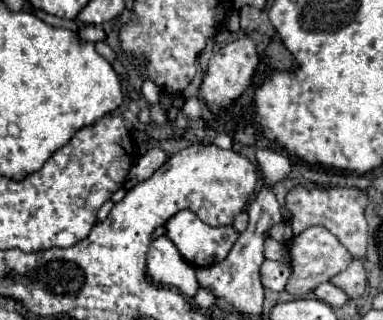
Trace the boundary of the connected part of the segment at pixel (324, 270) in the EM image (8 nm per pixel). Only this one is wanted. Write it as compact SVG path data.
M307 227L303 233L295 235L289 243L289 255L291 255L291 261L289 261L291 275L285 285L285 291L295 297L313 293L321 283L329 281L331 277L335 277L337 273L347 269L347 265L351 263L351 253L325 227Z

